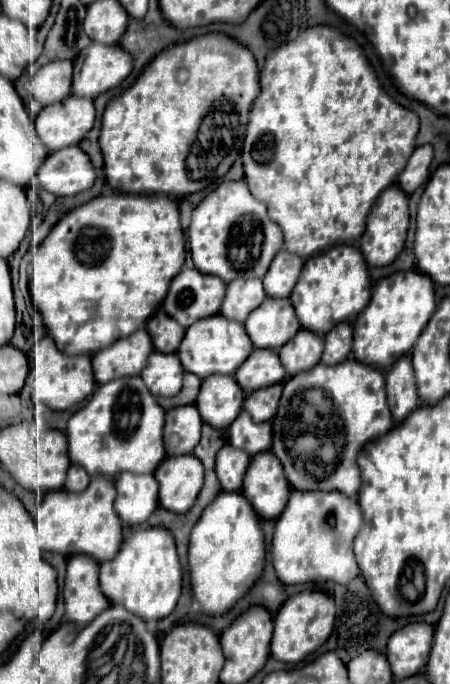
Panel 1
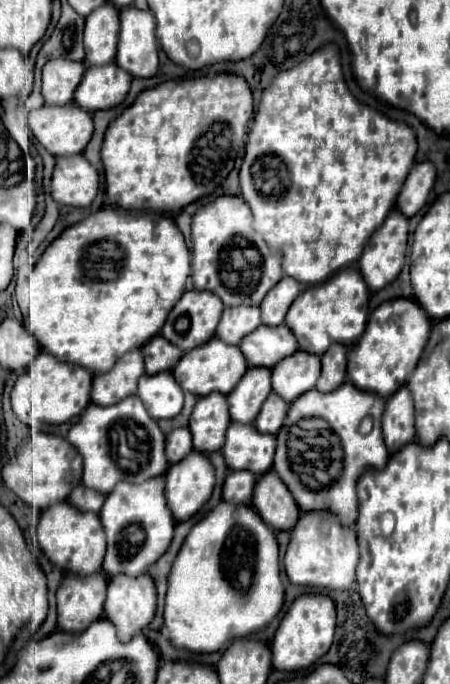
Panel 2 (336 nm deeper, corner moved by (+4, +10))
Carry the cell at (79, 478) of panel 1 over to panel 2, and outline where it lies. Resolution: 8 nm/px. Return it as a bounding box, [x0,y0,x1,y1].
[69,484,103,512]

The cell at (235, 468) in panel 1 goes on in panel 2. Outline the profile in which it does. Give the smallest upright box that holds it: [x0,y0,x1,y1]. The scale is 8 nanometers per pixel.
[223,470,255,502]

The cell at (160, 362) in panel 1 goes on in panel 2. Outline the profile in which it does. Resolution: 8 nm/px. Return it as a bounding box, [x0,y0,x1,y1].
[137,370,183,420]

